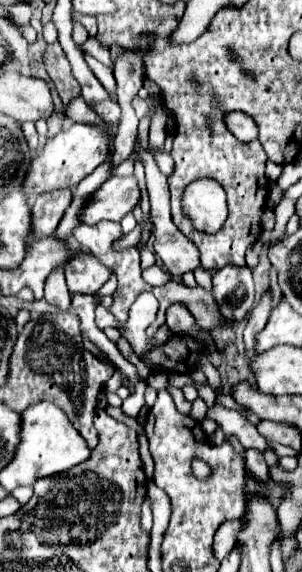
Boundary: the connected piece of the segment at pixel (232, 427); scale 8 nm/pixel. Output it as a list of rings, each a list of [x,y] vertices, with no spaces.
[[[214,406],[212,410],[208,410],[206,414],[208,418],[216,420],[220,424],[220,428],[224,430],[224,436],[226,438],[236,438],[246,450],[248,448],[254,448],[254,450],[260,450],[268,462],[268,466],[278,466],[278,456],[266,446],[266,440],[264,436],[260,436],[260,432],[256,432],[256,426],[250,424],[240,412],[236,410],[228,410],[224,406]]]

